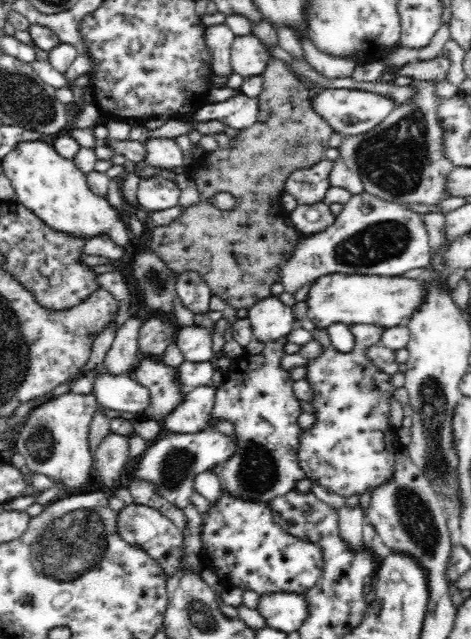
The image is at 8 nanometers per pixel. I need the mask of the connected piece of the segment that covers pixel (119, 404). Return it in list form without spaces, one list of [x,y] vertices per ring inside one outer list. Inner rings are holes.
[[[100,375],[91,391],[96,397],[98,406],[114,411],[128,411],[140,414],[150,405],[150,392],[129,375]]]

